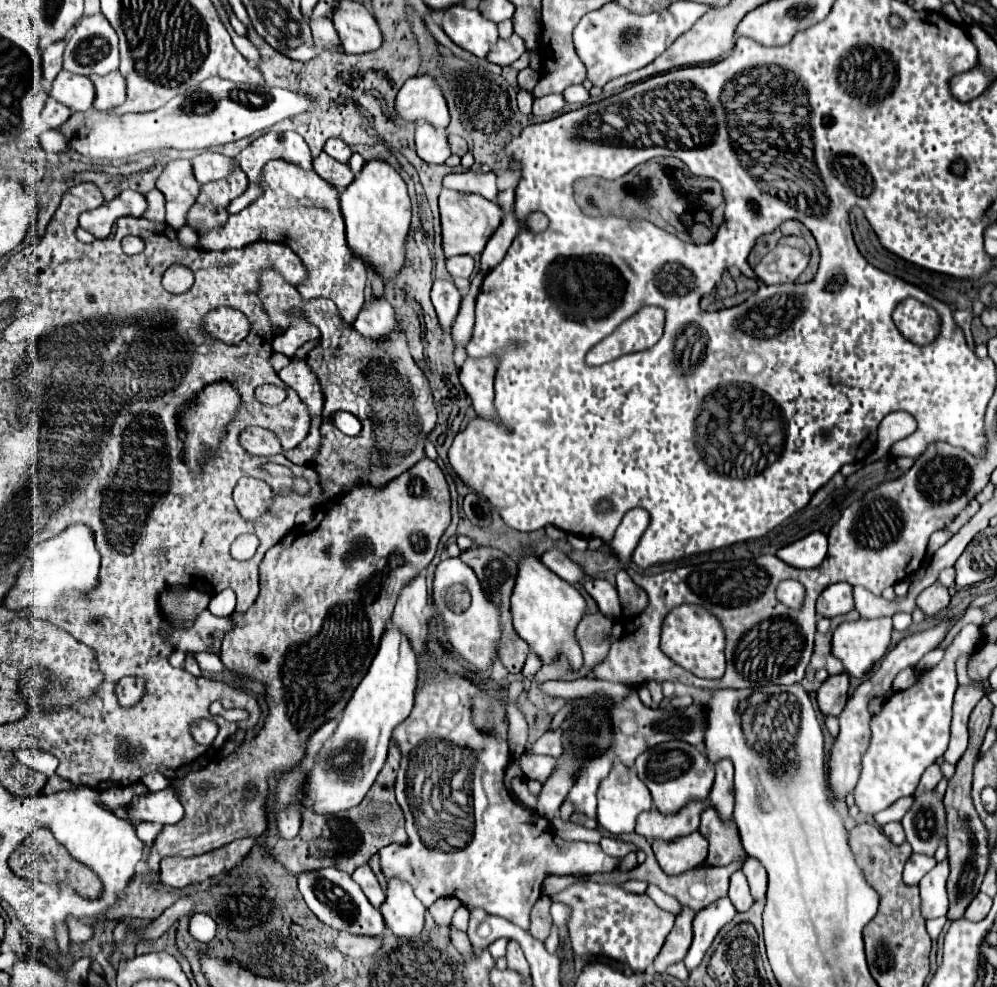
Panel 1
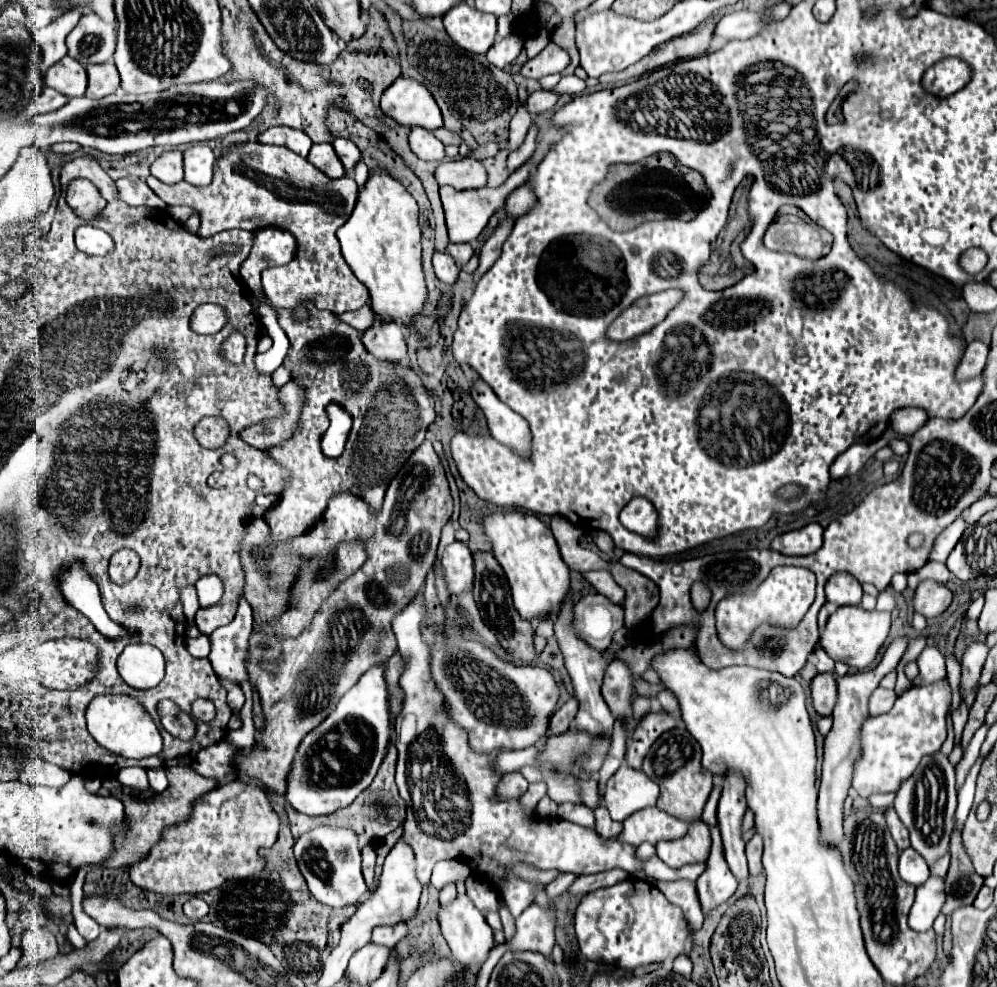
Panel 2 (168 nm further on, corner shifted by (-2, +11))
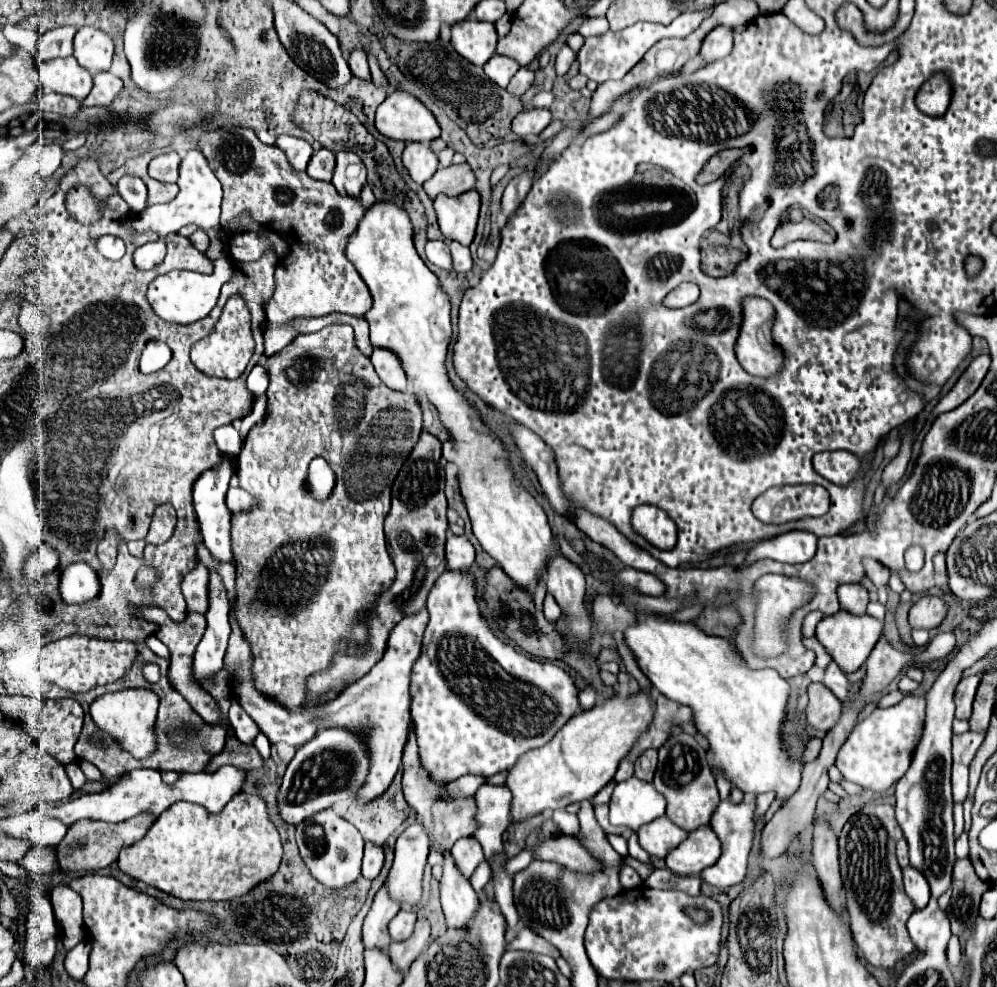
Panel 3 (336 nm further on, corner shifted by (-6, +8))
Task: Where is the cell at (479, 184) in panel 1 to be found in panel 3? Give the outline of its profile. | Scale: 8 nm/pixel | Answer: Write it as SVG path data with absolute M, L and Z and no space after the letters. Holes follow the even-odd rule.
M458 164L458 166L448 166L448 168L438 168L438 172L424 182L424 190L428 194L428 198L436 198L438 194L446 194L446 196L460 196L468 190L474 188L474 172L470 170L470 166Z

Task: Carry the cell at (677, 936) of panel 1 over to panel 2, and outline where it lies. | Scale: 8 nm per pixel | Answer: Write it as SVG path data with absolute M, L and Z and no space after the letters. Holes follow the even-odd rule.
M680 879L680 881L656 881L656 887L672 901L672 905L678 905L684 911L684 917L688 921L688 929L696 933L702 927L704 913L700 909L700 901L696 895L696 883Z

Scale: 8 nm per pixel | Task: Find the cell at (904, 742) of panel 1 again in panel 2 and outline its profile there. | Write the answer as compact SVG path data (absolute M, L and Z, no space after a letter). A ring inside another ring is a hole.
M948 679L930 685L912 685L898 695L894 707L878 717L870 717L862 727L862 759L856 765L852 787L868 799L876 793L892 793L900 781L906 781L920 765L922 757L936 753L946 741L946 715L952 705L952 687Z

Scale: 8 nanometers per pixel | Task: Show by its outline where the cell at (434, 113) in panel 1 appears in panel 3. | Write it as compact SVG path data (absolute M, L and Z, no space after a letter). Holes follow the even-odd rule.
M394 90L376 110L376 130L402 142L430 142L440 136L440 126L432 112L412 94Z

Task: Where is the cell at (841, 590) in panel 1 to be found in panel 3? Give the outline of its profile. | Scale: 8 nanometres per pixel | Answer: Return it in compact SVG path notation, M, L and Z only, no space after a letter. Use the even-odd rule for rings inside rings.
M842 584L838 588L838 600L842 610L860 616L860 614L866 614L868 590L862 584Z

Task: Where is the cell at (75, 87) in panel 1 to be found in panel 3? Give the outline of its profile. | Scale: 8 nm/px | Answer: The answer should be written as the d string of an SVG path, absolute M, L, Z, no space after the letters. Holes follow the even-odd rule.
M74 56L38 62L42 90L58 92L82 102L92 90L92 74L84 70Z

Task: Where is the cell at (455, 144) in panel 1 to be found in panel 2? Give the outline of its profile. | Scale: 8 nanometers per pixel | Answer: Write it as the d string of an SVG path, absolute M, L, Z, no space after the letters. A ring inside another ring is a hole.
M444 127L436 129L433 133L437 139L444 143L445 146L447 145L459 146L463 141L458 133L449 131Z

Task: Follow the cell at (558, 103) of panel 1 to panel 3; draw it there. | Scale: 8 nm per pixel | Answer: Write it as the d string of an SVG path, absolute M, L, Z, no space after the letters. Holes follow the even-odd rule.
M546 108L524 110L514 118L512 132L516 132L520 138L536 138L550 122L552 114Z

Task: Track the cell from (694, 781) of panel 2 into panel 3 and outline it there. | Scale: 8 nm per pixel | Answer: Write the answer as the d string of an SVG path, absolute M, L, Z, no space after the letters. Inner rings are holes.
M676 732L658 750L658 768L654 776L654 788L668 800L666 816L686 832L700 826L708 826L710 818L720 802L718 788L714 782L712 768L706 760L706 750L696 742L694 736L686 732Z

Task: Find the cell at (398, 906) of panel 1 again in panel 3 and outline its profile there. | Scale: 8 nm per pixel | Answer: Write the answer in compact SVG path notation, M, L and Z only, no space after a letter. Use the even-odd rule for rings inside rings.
M420 822L408 826L396 842L394 866L388 874L388 890L402 906L412 908L422 894L422 872L428 856L428 832Z

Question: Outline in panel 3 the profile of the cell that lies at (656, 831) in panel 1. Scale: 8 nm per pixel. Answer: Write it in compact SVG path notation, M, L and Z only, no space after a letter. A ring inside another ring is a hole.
M666 816L656 818L650 824L644 824L638 830L638 840L640 846L656 858L666 858L666 854L676 848L684 838L688 836L686 830L678 828L676 824L672 824Z

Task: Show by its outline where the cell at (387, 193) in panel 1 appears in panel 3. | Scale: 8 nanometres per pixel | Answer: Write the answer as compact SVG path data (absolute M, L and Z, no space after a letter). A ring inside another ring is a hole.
M376 202L372 208L366 210L364 218L360 220L356 232L348 240L346 256L356 266L358 274L366 282L374 306L364 316L370 324L370 342L374 348L388 348L396 352L406 376L412 378L412 388L416 396L420 392L432 402L440 414L442 426L448 430L450 440L444 442L442 456L458 466L458 482L460 494L464 498L472 532L478 538L480 546L504 568L504 572L524 590L534 590L536 580L542 576L548 558L556 550L556 540L550 532L546 514L542 506L534 500L534 496L522 486L522 482L510 470L510 456L506 446L498 440L498 436L480 420L480 414L468 404L468 400L452 386L448 372L446 372L446 354L452 340L452 322L450 322L450 298L442 292L438 276L420 260L412 240L412 222L408 214L392 202Z

